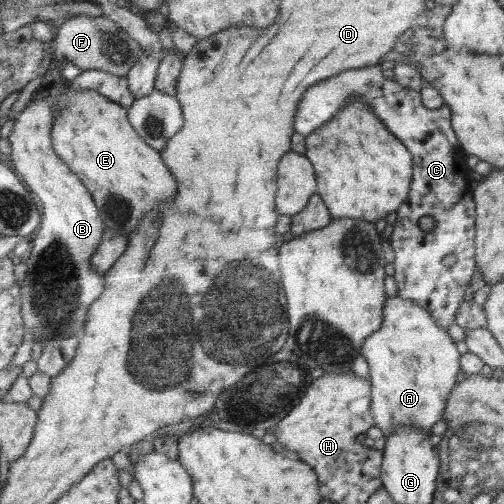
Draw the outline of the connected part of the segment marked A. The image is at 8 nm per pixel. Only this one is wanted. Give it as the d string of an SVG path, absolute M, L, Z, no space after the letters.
M397 296L385 297L382 306L382 321L379 328L366 336L360 346L360 354L369 366L369 384L371 384L370 411L374 426L381 429L384 436L400 426L412 426L421 429L422 433L432 436L431 426L442 420L447 397L455 384L455 374L460 369L459 353L447 331L437 326L426 310L416 302Z

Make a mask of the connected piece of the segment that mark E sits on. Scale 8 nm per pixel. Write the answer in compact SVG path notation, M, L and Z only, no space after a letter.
M88 90L79 91L72 96L66 107L54 118L53 148L56 154L68 164L74 174L88 187L89 193L96 200L104 222L110 229L128 236L137 230L143 220L143 214L149 212L157 216L153 210L165 200L173 200L177 196L177 180L165 163L162 152L147 142L133 128L128 117L128 109L121 103L109 100L105 95Z

